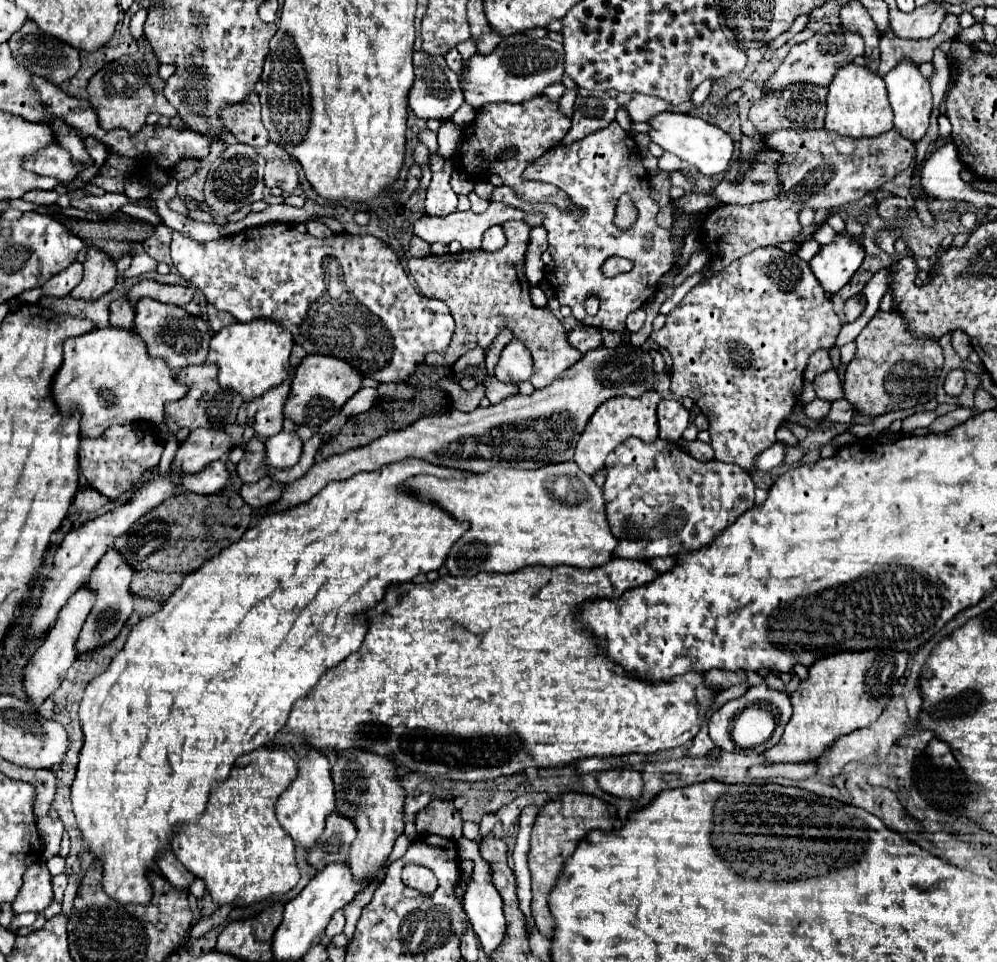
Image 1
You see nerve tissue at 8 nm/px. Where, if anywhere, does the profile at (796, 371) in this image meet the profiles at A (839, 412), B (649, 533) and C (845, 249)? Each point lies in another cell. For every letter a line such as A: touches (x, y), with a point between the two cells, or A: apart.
A: apart
B: touches (732, 464)
C: touches (817, 280)

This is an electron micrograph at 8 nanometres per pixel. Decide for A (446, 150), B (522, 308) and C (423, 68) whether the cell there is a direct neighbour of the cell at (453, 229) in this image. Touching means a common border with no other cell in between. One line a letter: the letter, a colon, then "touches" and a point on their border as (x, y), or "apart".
A: apart
B: touches (511, 219)
C: apart

